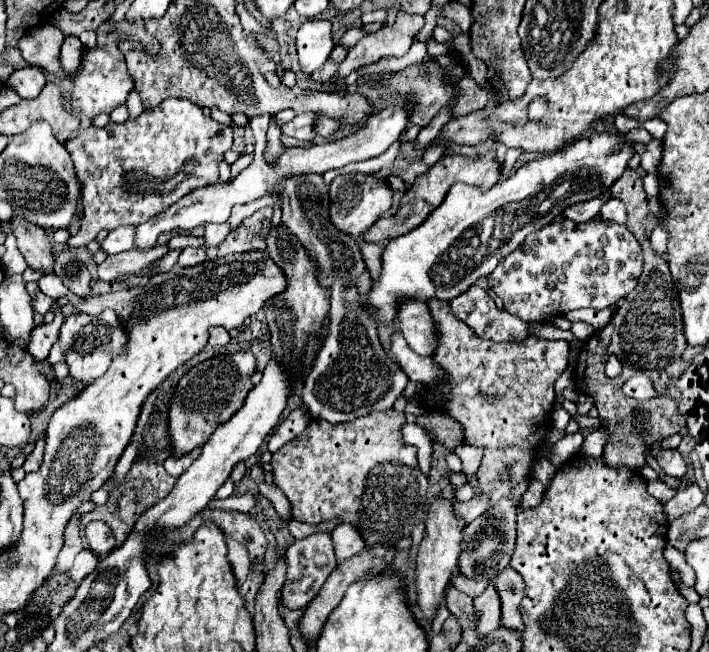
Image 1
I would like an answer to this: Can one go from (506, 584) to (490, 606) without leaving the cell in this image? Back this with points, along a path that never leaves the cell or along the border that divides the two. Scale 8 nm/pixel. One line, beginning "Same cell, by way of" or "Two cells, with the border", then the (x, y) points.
Two cells, with the border (493, 584), (497, 589), (497, 594), (499, 595), (501, 601), (501, 630)

